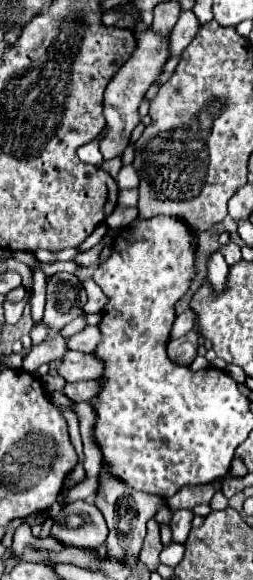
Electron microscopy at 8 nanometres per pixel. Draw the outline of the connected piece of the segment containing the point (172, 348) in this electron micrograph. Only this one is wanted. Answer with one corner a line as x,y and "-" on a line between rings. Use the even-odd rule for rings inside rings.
190,331
184,337
172,339
168,343
168,355
178,365
190,365
196,357
196,347
198,347
198,335

